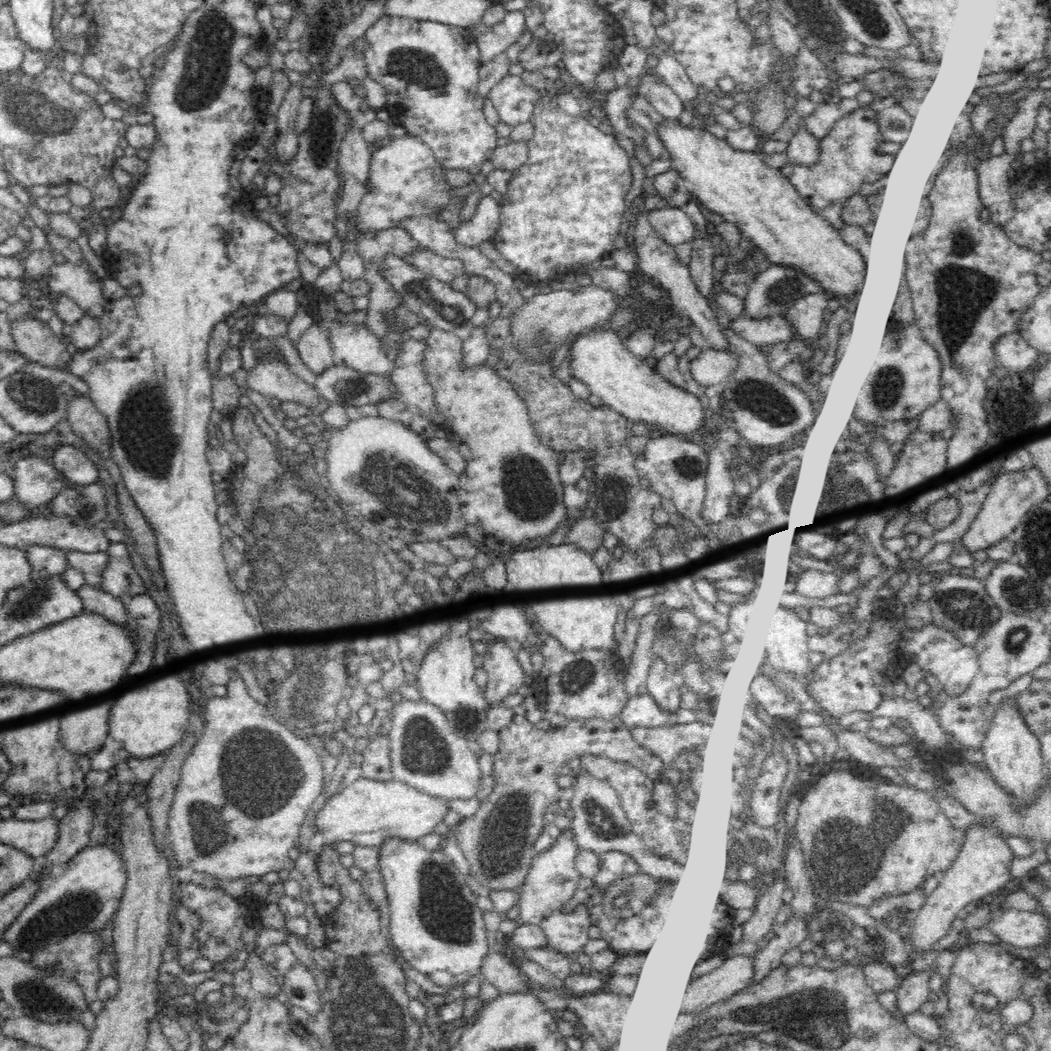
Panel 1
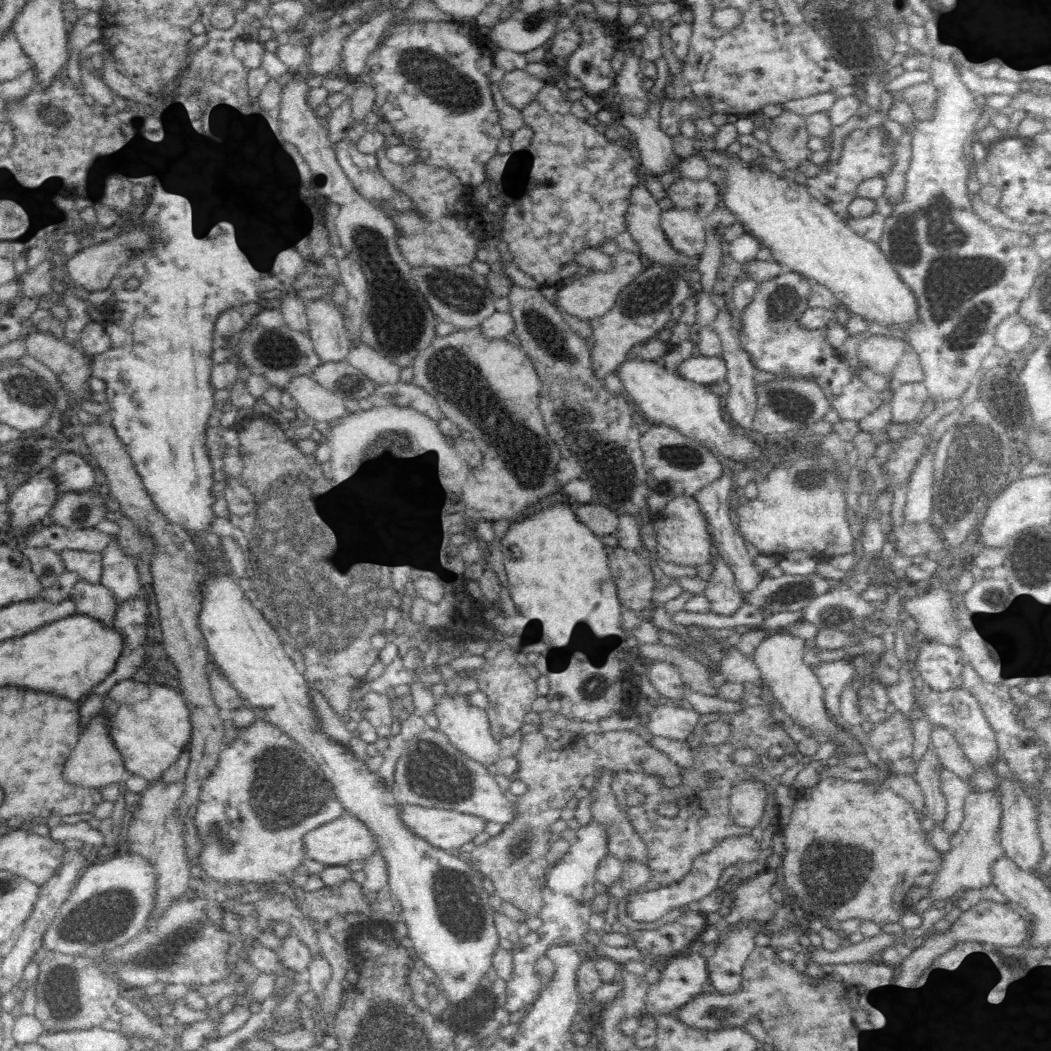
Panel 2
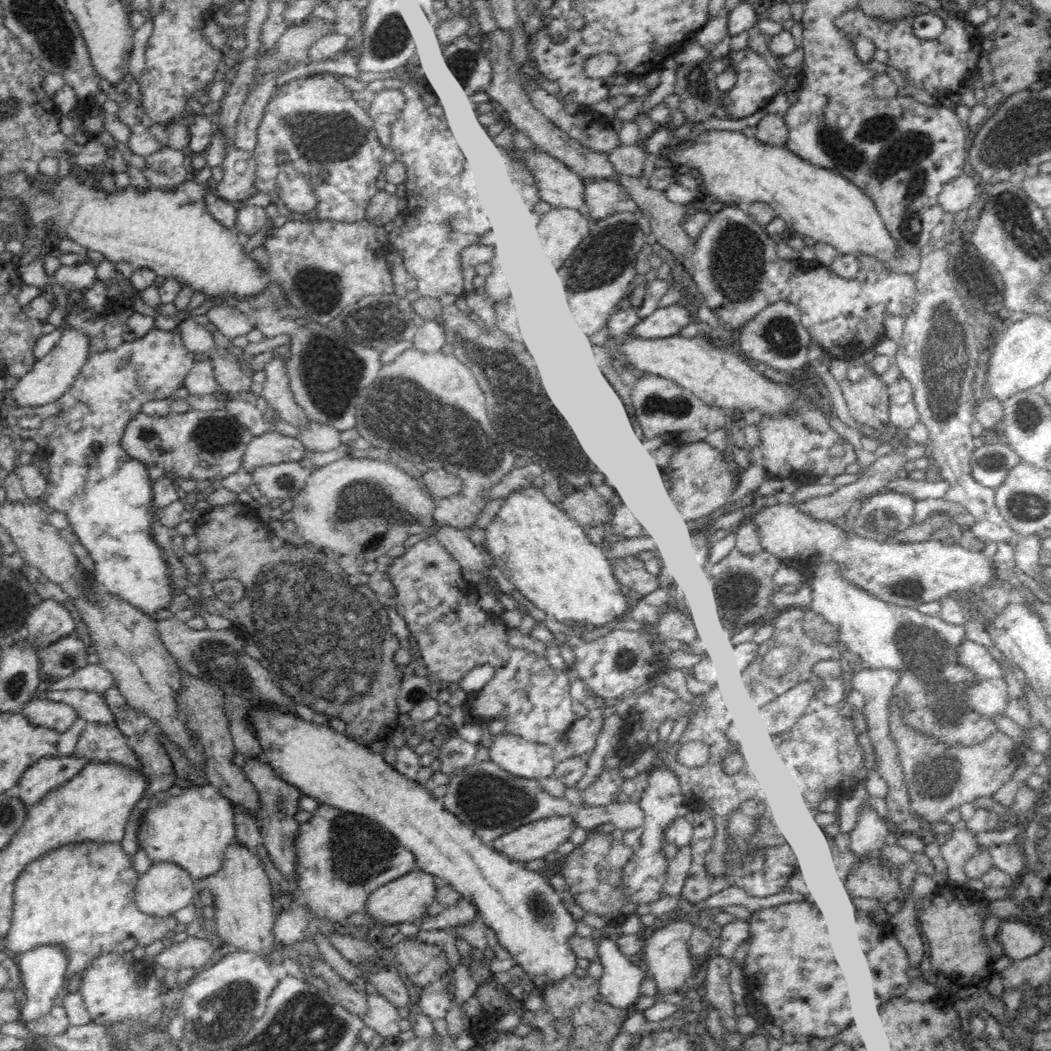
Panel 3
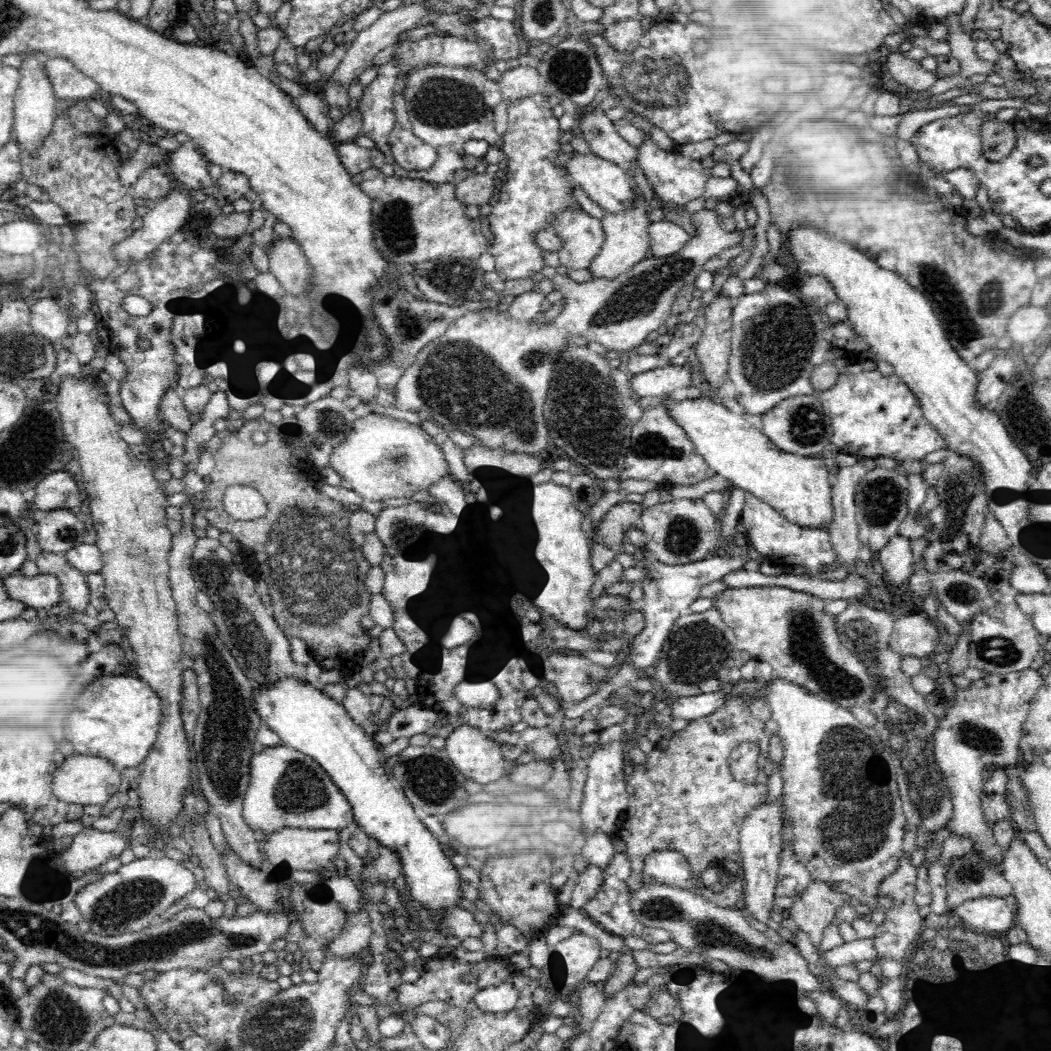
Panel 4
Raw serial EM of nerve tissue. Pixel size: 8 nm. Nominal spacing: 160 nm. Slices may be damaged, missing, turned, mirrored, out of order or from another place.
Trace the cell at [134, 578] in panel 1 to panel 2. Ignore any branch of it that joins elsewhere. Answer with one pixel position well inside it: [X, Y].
[120, 573]

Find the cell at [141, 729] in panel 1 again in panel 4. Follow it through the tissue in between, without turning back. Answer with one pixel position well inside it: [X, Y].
[117, 718]

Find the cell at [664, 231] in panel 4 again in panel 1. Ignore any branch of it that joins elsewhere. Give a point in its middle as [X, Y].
[672, 226]

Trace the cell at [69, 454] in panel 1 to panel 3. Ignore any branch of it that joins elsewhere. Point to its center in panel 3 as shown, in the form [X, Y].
[51, 621]

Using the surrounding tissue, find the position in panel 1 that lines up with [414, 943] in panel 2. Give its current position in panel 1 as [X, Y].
[392, 930]

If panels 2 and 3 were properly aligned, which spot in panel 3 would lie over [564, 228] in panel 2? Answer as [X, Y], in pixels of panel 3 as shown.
[465, 236]

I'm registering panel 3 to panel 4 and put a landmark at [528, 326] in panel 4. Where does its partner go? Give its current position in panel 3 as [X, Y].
[454, 342]

